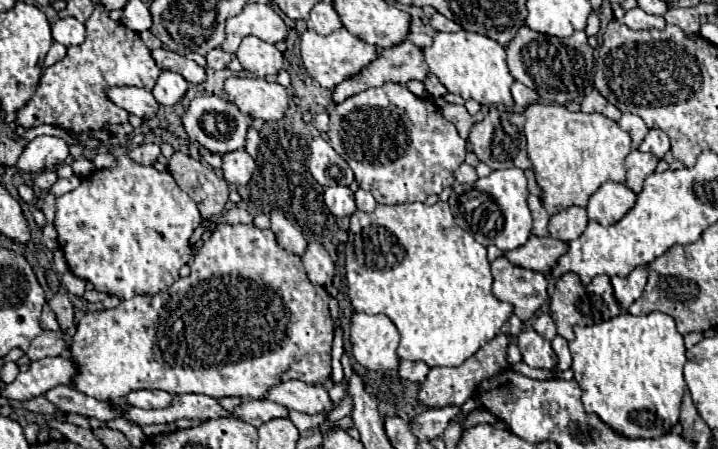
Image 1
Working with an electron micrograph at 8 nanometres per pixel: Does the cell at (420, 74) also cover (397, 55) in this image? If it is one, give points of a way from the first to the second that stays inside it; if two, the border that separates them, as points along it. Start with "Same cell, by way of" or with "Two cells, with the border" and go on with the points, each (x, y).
Same cell, by way of (411, 65)

